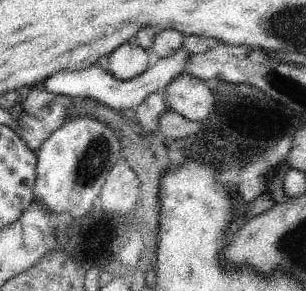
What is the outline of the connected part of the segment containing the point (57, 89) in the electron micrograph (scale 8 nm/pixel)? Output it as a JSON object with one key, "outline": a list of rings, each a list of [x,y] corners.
{"outline":[[[181,47],[179,50],[175,51],[175,54],[172,54],[170,57],[165,57],[164,59],[159,59],[152,68],[148,68],[143,74],[128,81],[119,80],[109,71],[101,70],[93,65],[82,71],[64,70],[58,72],[52,77],[49,77],[47,82],[44,82],[43,86],[47,91],[54,92],[56,95],[67,95],[77,98],[89,97],[118,110],[131,107],[136,108],[145,100],[145,97],[149,93],[160,88],[165,89],[176,76],[185,73],[191,54],[192,51],[188,48]]]}

